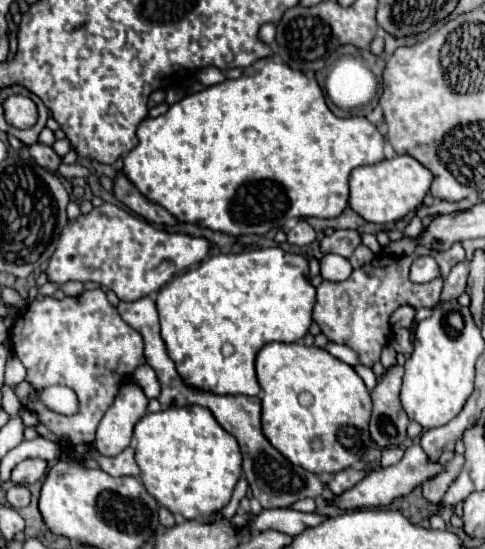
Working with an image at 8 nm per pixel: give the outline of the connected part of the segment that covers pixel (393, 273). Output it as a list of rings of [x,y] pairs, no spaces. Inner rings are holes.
[[[460,243],[452,245],[448,251],[428,251],[424,247],[416,247],[416,251],[408,257],[398,255],[376,255],[370,263],[366,263],[360,269],[354,269],[352,275],[342,283],[330,283],[322,281],[316,289],[316,305],[314,305],[314,321],[320,325],[322,333],[332,341],[340,345],[348,345],[358,353],[358,359],[362,365],[372,367],[376,361],[380,361],[382,349],[392,339],[392,327],[390,317],[392,313],[402,305],[412,305],[414,309],[436,305],[440,299],[440,291],[444,285],[444,279],[448,277],[450,269],[464,261],[464,247]],[[418,255],[434,255],[440,277],[436,277],[430,283],[416,285],[408,279],[410,263]]]

